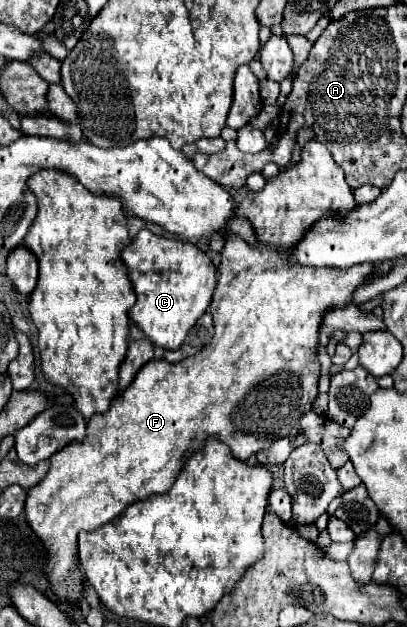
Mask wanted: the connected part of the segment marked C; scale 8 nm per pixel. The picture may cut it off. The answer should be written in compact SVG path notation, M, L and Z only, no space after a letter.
M147 228L139 230L139 234L123 250L121 256L123 256L123 262L129 270L129 278L133 282L133 288L137 292L137 302L129 312L131 320L135 320L139 324L141 332L147 338L151 338L157 346L161 346L165 350L181 348L187 332L193 328L193 324L205 314L207 306L211 304L211 296L213 296L215 284L217 284L217 270L215 270L211 258L191 242L157 236Z

